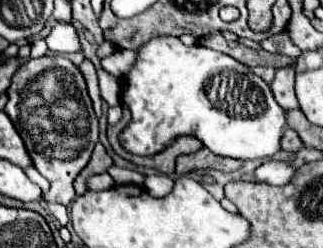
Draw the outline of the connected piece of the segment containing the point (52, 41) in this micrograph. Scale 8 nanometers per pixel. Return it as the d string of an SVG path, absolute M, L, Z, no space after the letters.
M56 22L50 34L46 36L48 50L54 54L68 54L68 52L80 52L80 38L78 30L72 24Z

